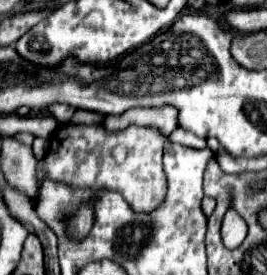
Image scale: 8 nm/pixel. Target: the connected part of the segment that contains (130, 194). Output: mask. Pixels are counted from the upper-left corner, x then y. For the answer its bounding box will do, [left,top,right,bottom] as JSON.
[39,125,167,213]

